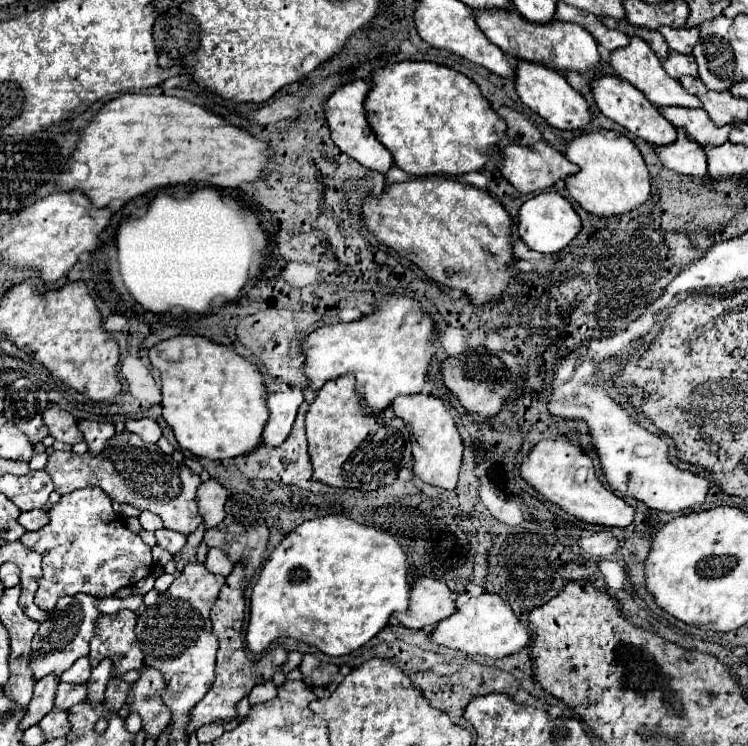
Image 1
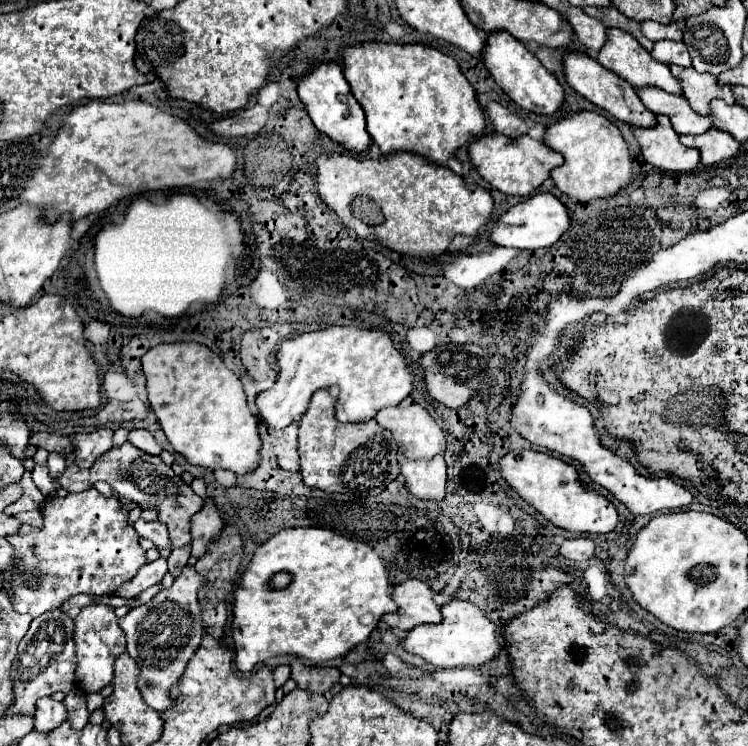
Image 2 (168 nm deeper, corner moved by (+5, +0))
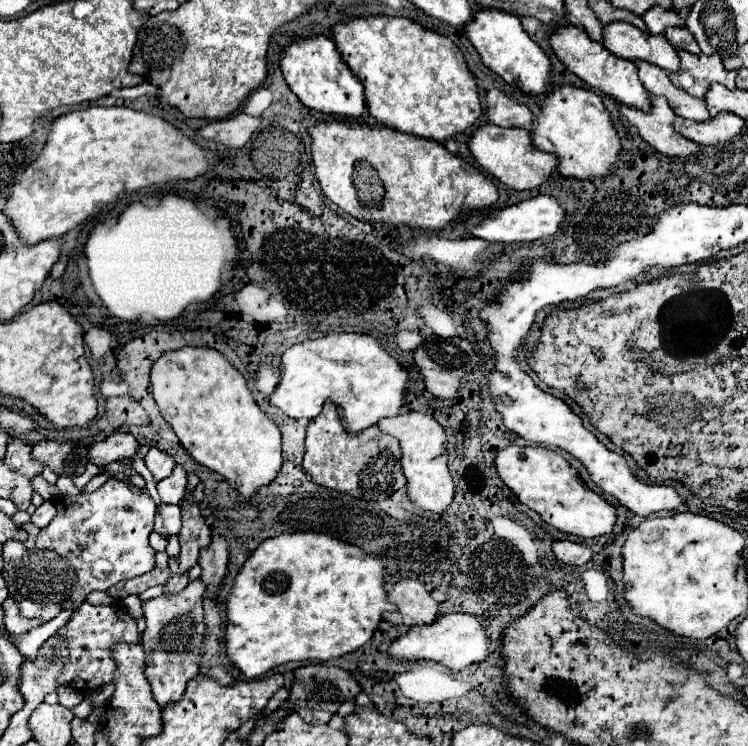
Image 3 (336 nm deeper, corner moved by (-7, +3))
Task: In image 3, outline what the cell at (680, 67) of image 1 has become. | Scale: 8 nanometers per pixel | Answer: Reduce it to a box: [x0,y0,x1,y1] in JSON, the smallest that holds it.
[666,26,700,54]

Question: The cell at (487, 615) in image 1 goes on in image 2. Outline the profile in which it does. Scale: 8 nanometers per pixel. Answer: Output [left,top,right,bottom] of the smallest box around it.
[402,599,502,667]

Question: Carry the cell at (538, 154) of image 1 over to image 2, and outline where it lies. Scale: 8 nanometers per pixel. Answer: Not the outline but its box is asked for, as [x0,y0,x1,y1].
[468,133,564,197]

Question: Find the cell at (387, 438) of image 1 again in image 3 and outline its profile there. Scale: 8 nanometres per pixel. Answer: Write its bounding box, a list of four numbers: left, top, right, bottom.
[302,402,406,500]

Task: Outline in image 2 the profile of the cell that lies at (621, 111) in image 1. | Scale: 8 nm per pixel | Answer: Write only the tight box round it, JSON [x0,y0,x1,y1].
[564,53,656,129]

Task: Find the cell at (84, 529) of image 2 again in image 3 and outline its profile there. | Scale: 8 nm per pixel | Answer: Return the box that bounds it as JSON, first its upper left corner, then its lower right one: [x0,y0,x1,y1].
[2,476,156,622]

